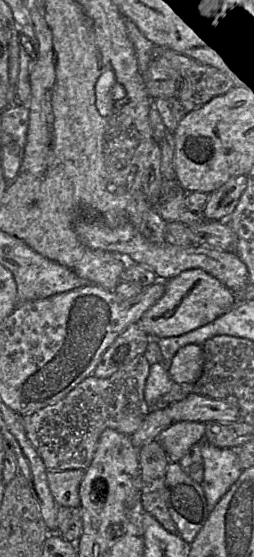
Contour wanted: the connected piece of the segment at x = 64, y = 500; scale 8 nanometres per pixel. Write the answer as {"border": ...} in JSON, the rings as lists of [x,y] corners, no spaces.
{"border":[[[48,470],[51,494],[59,507],[80,507],[79,487],[85,470]]]}

